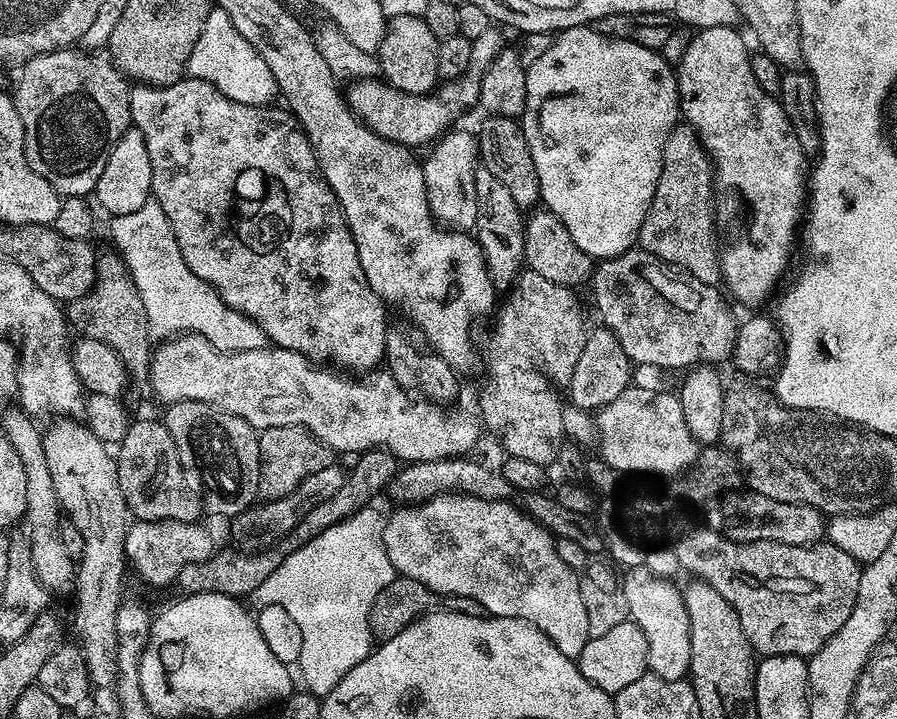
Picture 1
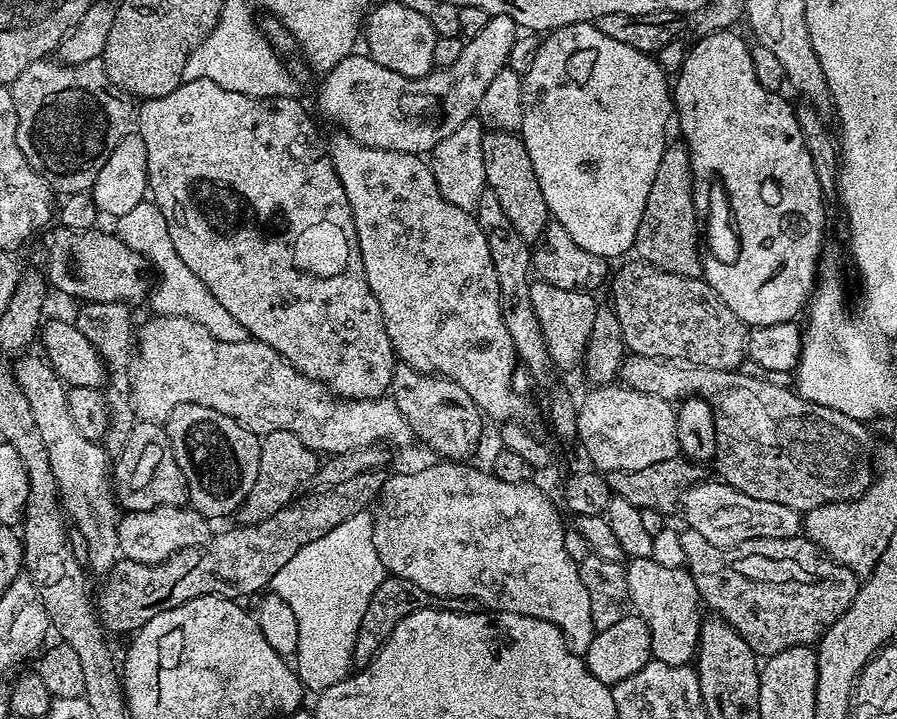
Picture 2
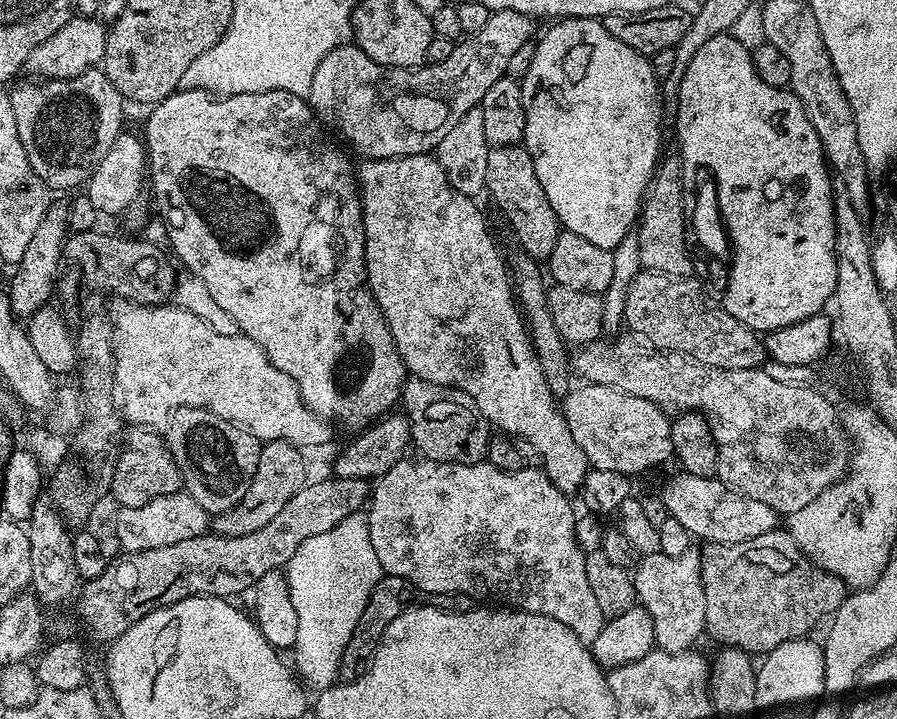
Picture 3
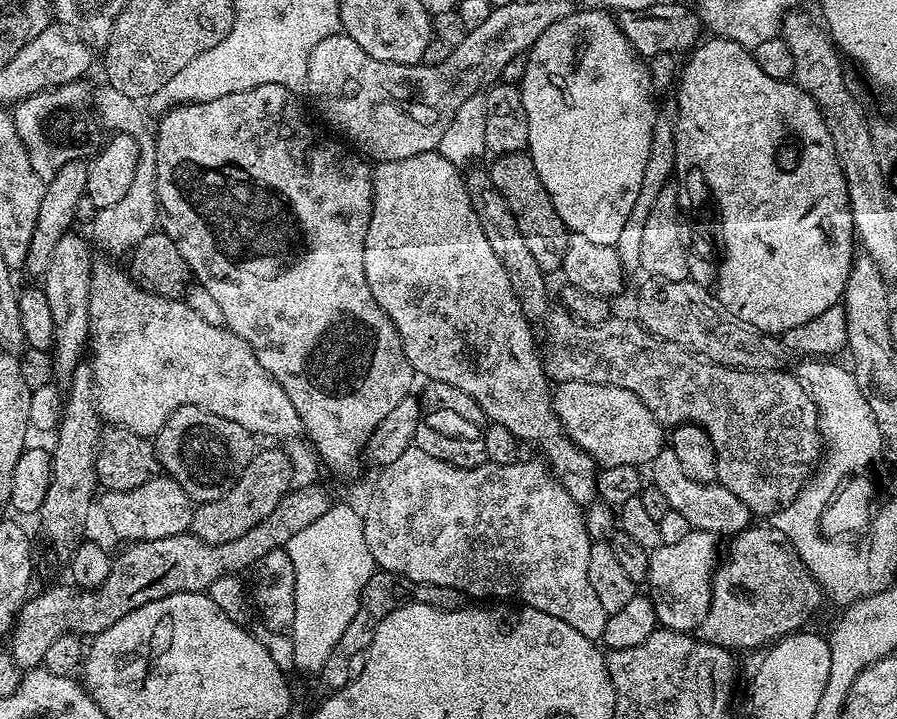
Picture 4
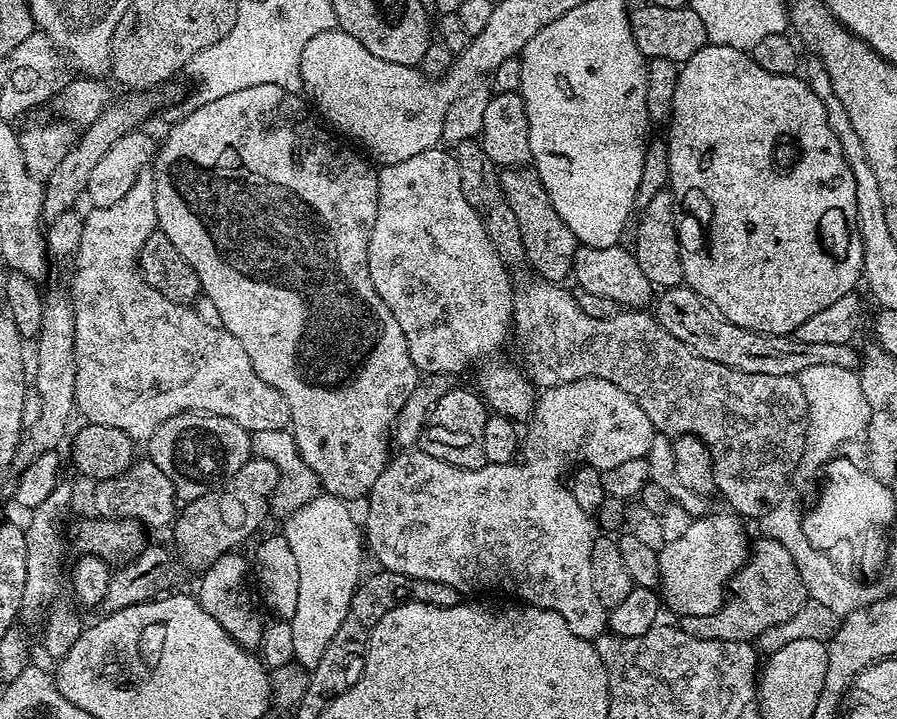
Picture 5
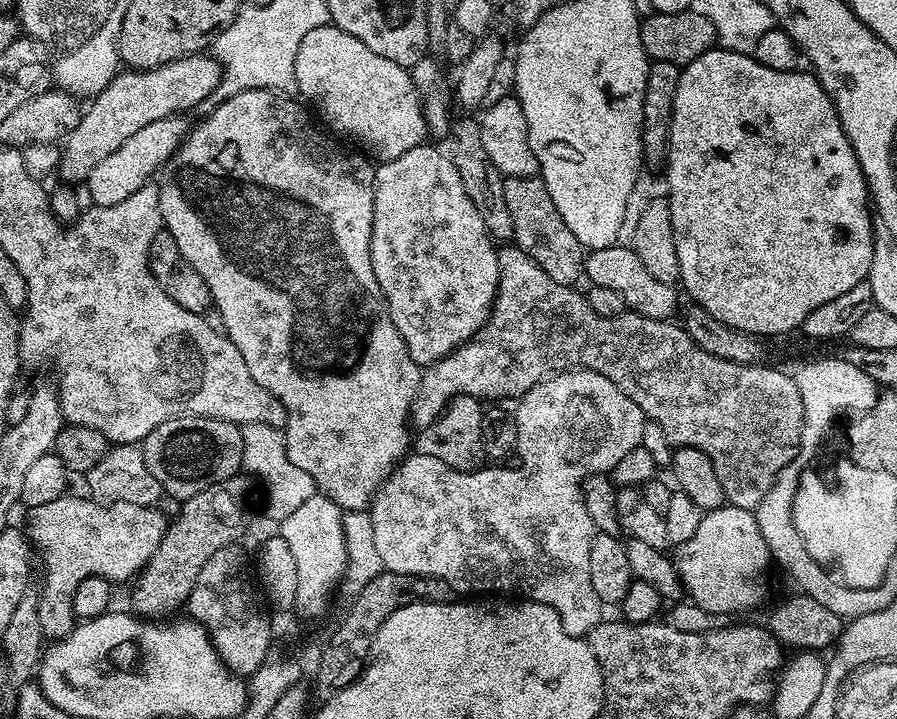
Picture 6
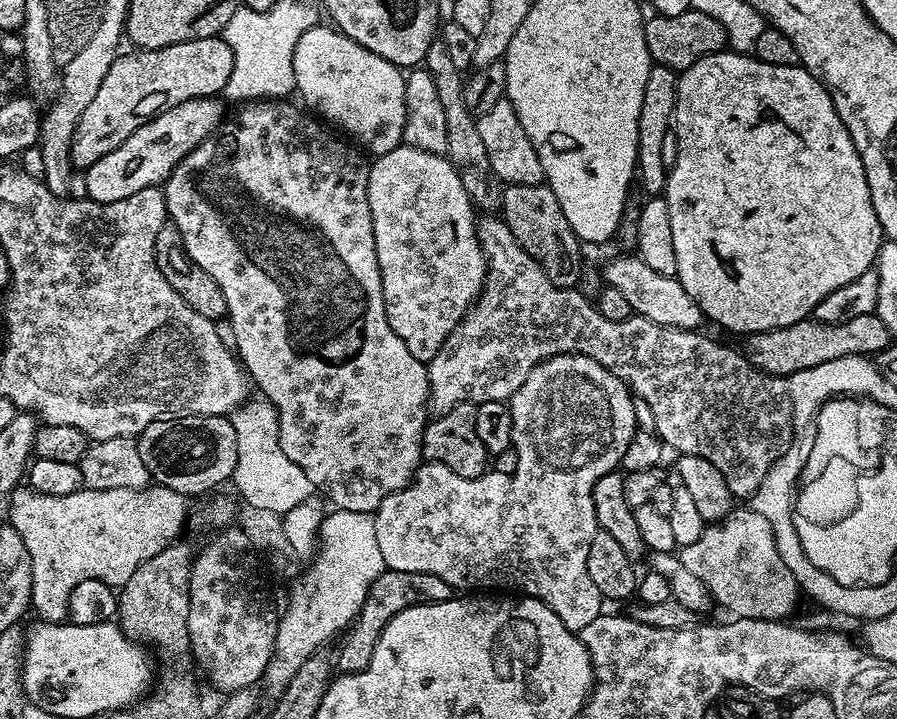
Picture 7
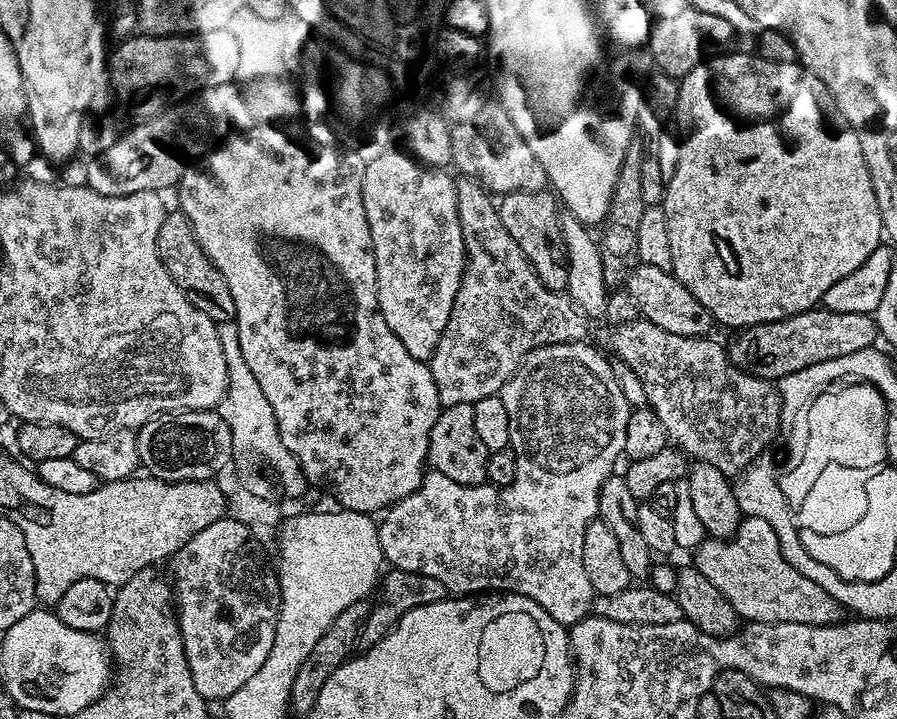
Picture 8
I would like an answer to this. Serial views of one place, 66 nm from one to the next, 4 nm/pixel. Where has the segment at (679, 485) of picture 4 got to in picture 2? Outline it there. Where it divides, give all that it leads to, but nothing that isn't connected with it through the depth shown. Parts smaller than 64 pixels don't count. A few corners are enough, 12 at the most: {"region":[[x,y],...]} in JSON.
{"region":[[716,478],[686,490],[683,523],[723,548],[794,538],[802,514]]}

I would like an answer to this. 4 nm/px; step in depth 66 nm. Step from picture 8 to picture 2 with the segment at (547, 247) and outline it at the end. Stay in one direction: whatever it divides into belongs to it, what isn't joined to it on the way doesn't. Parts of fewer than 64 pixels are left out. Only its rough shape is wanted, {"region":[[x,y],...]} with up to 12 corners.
{"region":[[485,131],[487,187],[535,245],[550,223],[515,132]]}

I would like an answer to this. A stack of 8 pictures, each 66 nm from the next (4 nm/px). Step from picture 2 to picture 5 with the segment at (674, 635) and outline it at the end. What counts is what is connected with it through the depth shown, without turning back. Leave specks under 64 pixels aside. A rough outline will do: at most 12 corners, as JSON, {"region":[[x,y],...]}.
{"region":[[692,519],[659,545],[663,603],[714,614],[748,563],[745,521]]}

